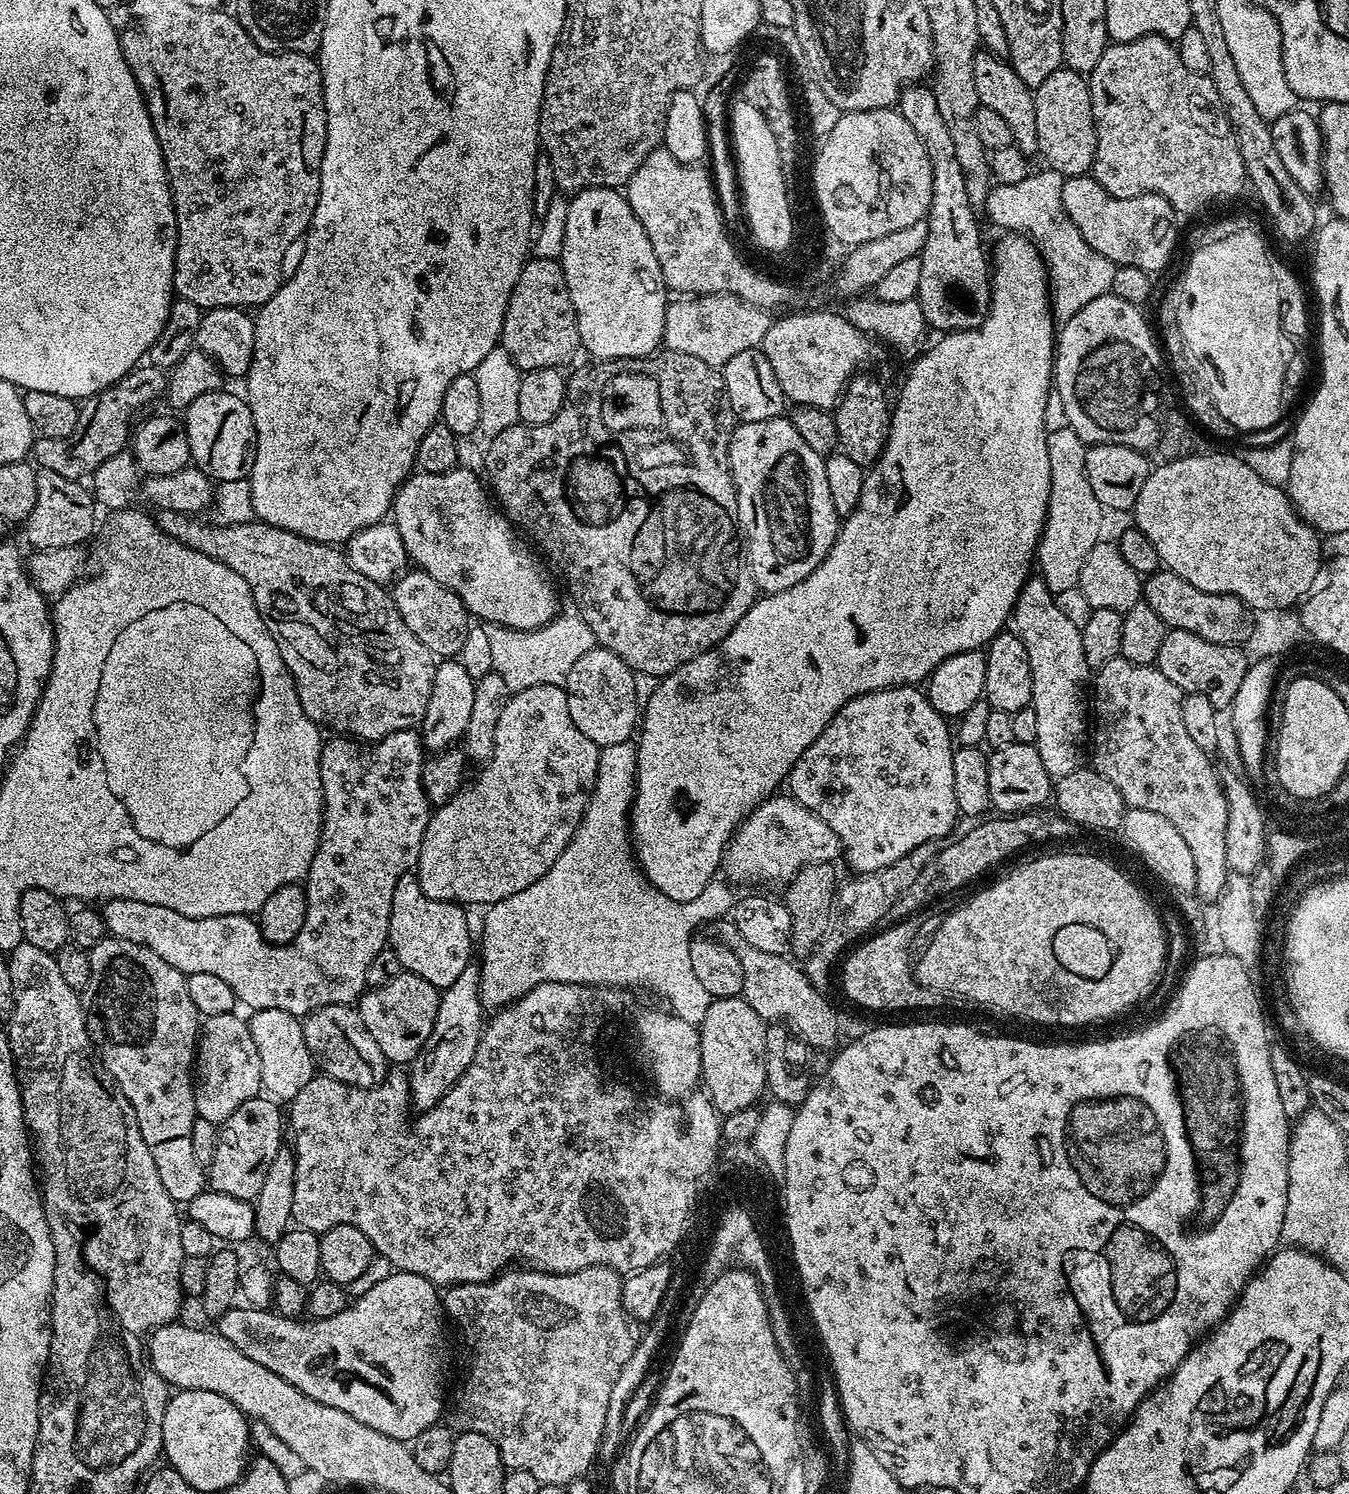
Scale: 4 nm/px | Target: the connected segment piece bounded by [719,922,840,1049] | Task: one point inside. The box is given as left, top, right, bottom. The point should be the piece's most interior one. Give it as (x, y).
(778, 991)

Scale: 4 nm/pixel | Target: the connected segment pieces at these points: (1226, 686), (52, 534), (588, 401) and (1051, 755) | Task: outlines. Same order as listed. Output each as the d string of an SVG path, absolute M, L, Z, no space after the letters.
M1174 628L1166 632L1154 664L1185 694L1190 692L1202 694L1210 698L1216 709L1228 710L1231 709L1238 694L1238 686L1242 686L1242 678L1246 678L1249 660L1245 656L1243 647L1206 642L1206 638L1198 638L1198 634L1190 634L1190 630Z
M42 467L36 468L36 481L38 498L34 498L34 510L30 510L27 520L22 524L29 542L33 544L31 547L54 550L83 545L83 540L90 539L96 528L98 505L93 493L81 481L62 478L62 474L54 474L54 470Z
M664 350L659 354L635 360L602 360L592 362L589 368L580 368L573 376L569 375L567 381L568 389L564 395L564 404L560 407L554 419L545 424L518 422L506 430L502 430L502 434L493 436L487 441L484 449L484 472L486 473L486 480L488 476L489 481L487 480L487 483L490 485L491 495L494 497L495 503L502 509L504 515L508 517L509 521L517 529L525 528L532 535L533 542L548 555L549 562L564 575L564 580L568 583L568 592L572 595L573 602L576 603L577 609L575 608L575 611L584 620L585 624L588 625L590 630L593 631L597 645L610 650L614 654L618 654L618 658L622 658L622 662L626 662L626 666L630 666L633 672L663 678L674 670L678 670L683 664L688 664L704 652L710 651L711 648L719 648L722 641L726 638L726 634L730 634L730 630L734 630L734 626L738 626L738 622L742 622L746 610L750 610L750 606L755 604L758 599L756 580L752 577L752 572L747 566L745 557L742 555L742 540L738 535L738 521L736 519L736 487L732 481L732 467L728 461L728 447L732 441L732 432L736 429L738 421L734 410L730 406L730 398L726 394L723 375L717 369L706 366L706 362L701 362L700 359L694 358L690 354L678 354L677 352Z
M1032 574L1022 586L1014 609L1014 631L1020 637L1022 646L1026 646L1026 654L1030 658L1030 707L1038 721L1035 746L1042 758L1042 766L1046 766L1053 778L1065 776L1081 767L1080 743L1083 740L1085 743L1090 728L1086 696L1084 700L1084 687L1090 684L1090 669L1086 654L1082 654L1081 625L1075 624L1064 613L1063 606L1056 604L1056 600L1057 597L1048 589L1043 577Z

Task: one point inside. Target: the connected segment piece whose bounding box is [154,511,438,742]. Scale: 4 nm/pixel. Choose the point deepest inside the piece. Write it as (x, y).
(358, 671)

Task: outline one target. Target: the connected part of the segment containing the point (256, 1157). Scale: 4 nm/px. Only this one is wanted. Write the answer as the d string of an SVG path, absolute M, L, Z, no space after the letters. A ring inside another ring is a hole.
M263 1095L255 1096L253 1100L242 1102L242 1106L238 1106L238 1110L234 1110L234 1114L230 1114L230 1118L225 1120L223 1124L219 1125L218 1131L220 1137L218 1138L218 1146L214 1150L214 1158L212 1163L207 1165L206 1180L210 1185L211 1191L221 1192L222 1194L229 1195L231 1198L242 1199L247 1201L255 1201L258 1190L262 1190L262 1181L266 1178L266 1174L270 1171L270 1162L274 1162L274 1157L278 1155L278 1150L282 1147L282 1140L280 1140L280 1131L285 1131L286 1124L282 1119L282 1112L280 1116L281 1105L275 1099L265 1098Z

